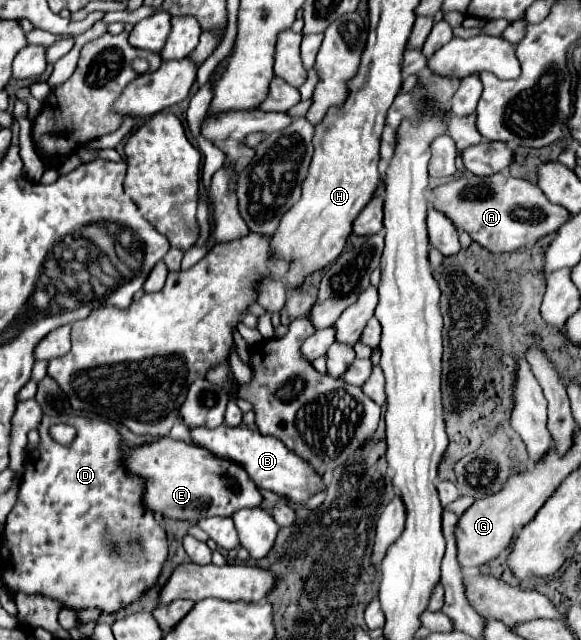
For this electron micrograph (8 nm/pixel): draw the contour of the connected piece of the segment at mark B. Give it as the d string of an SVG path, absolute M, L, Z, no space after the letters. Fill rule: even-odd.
M221 424L215 430L213 428L211 430L209 428L193 428L191 442L205 446L219 458L227 458L227 460L243 466L257 488L271 490L283 498L289 498L293 504L305 504L309 500L309 496L323 490L323 482L321 482L319 474L307 462L299 460L299 456L293 454L291 450L287 450L285 444L279 442L277 438L261 436L257 430L249 430L245 426L231 428L227 424Z

